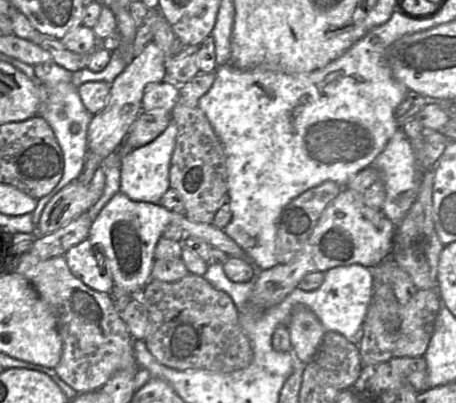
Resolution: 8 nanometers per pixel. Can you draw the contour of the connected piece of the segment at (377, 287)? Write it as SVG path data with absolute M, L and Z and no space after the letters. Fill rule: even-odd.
M374 278L373 296L363 322L358 345L363 365L376 365L392 358L424 356L434 331L439 309L440 296L437 290L418 289L408 303L400 304L392 286L381 285ZM393 314L398 314L401 318L401 327L396 333L390 333L384 327L386 317Z

